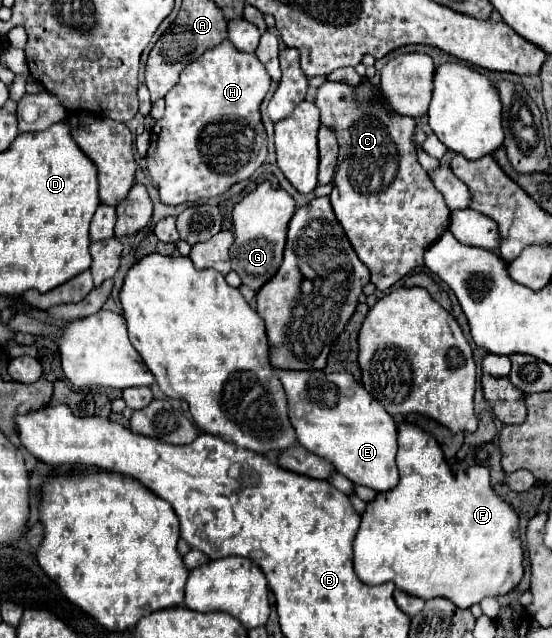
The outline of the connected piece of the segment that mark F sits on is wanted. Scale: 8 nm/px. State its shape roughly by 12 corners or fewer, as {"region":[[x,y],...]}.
{"region":[[398,422],[366,502],[364,584],[470,608],[520,582],[516,512]]}

